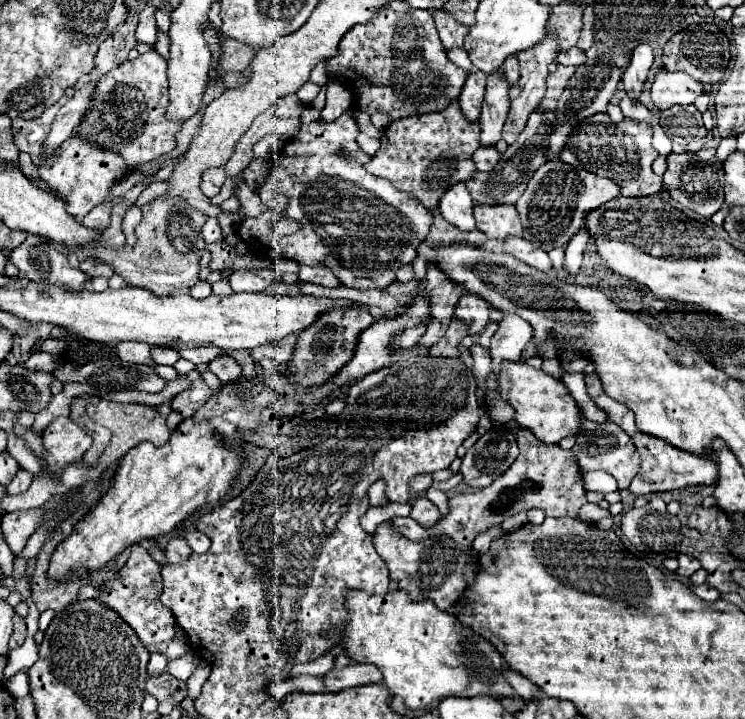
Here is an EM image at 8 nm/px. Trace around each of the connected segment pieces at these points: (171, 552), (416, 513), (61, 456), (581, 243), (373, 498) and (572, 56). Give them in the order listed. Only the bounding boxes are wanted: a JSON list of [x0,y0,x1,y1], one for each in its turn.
[[165,538,193,564],[411,496,441,526],[43,418,91,474],[563,230,591,280],[369,480,389,506],[557,48,585,66]]

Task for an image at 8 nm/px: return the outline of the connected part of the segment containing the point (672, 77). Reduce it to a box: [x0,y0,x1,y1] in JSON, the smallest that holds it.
[649,68,703,110]

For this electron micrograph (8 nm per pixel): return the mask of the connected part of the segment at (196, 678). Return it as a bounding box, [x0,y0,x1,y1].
[187,662,211,700]

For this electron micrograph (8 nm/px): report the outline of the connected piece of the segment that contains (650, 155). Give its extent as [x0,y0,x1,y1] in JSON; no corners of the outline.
[561,114,661,196]

